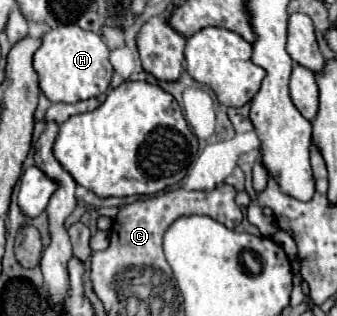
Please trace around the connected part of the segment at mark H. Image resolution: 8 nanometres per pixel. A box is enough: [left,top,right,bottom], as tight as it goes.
[33,24,113,102]

